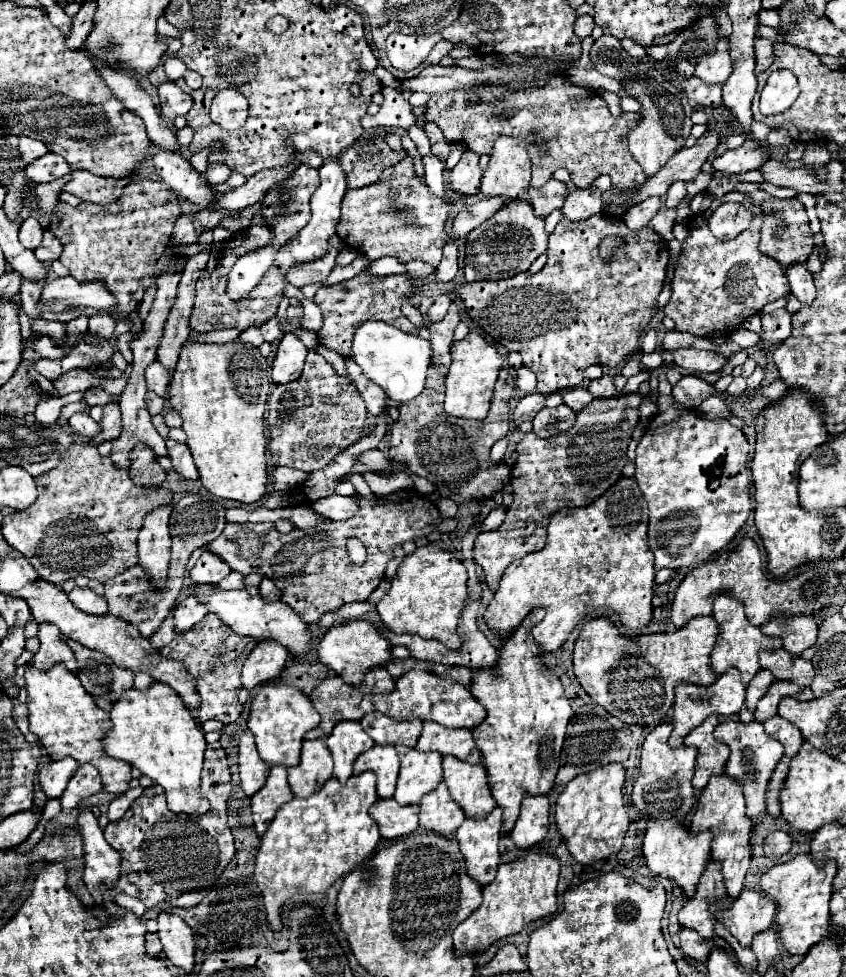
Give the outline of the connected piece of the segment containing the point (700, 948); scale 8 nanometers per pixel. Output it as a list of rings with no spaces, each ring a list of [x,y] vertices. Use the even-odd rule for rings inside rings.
[[[681,927],[679,929],[679,945],[681,951],[685,953],[685,957],[697,959],[697,961],[705,961],[709,955],[709,947],[713,943],[707,943],[701,935],[697,935],[693,929],[689,927]]]

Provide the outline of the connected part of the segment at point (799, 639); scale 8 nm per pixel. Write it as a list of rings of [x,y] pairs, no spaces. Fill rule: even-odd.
[[[781,615],[761,625],[761,633],[781,637],[783,647],[791,655],[801,655],[817,641],[817,623],[813,615]]]

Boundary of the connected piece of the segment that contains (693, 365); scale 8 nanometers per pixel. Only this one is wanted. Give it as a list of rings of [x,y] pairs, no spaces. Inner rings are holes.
[[[675,349],[675,351],[669,351],[673,355],[673,363],[677,367],[683,367],[683,369],[689,369],[689,371],[701,371],[701,373],[711,373],[711,371],[717,371],[721,369],[727,359],[715,351],[697,351],[697,349]]]

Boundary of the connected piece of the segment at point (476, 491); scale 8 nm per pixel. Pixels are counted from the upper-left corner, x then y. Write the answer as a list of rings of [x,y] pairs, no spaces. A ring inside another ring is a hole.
[[[431,363],[425,389],[413,401],[399,405],[399,421],[389,429],[389,457],[405,463],[411,473],[433,481],[441,497],[449,497],[457,503],[493,497],[499,483],[509,481],[509,467],[505,463],[491,463],[489,459],[491,445],[509,431],[511,399],[516,390],[515,379],[509,374],[501,373],[497,379],[489,415],[483,421],[467,421],[461,417],[449,417],[443,411],[445,377],[437,365]]]

